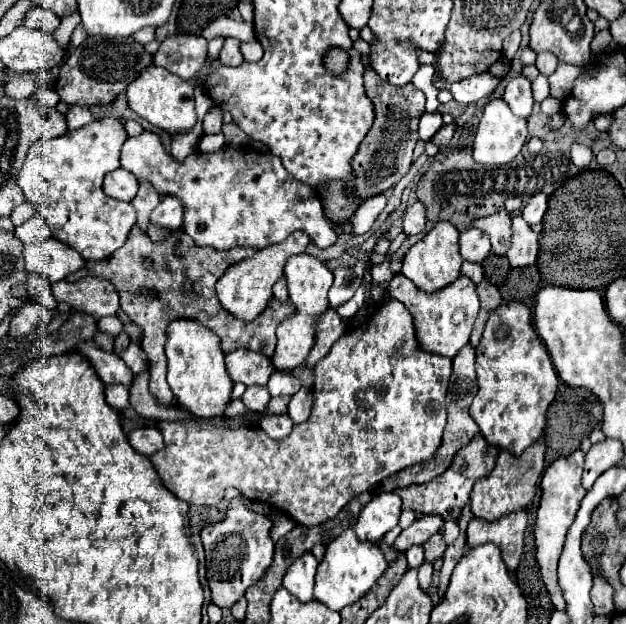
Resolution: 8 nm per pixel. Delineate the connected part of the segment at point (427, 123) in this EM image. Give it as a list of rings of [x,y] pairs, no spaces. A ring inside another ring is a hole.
[[[434,112],[434,114],[424,114],[420,118],[420,128],[418,128],[418,134],[420,134],[420,140],[428,142],[438,130],[442,128],[442,116],[440,112]]]

